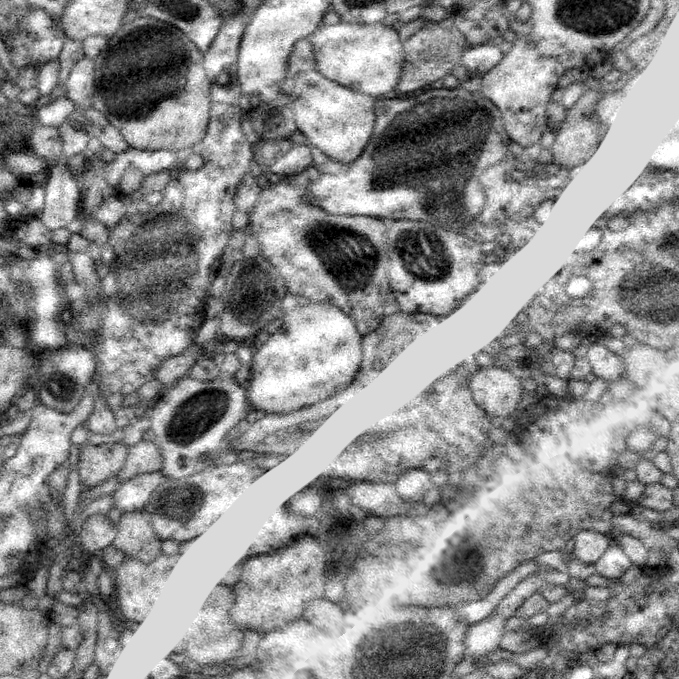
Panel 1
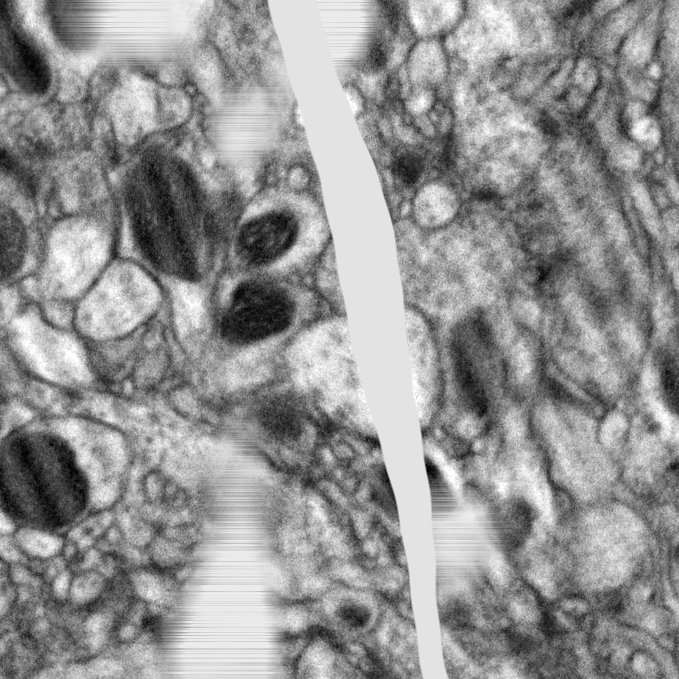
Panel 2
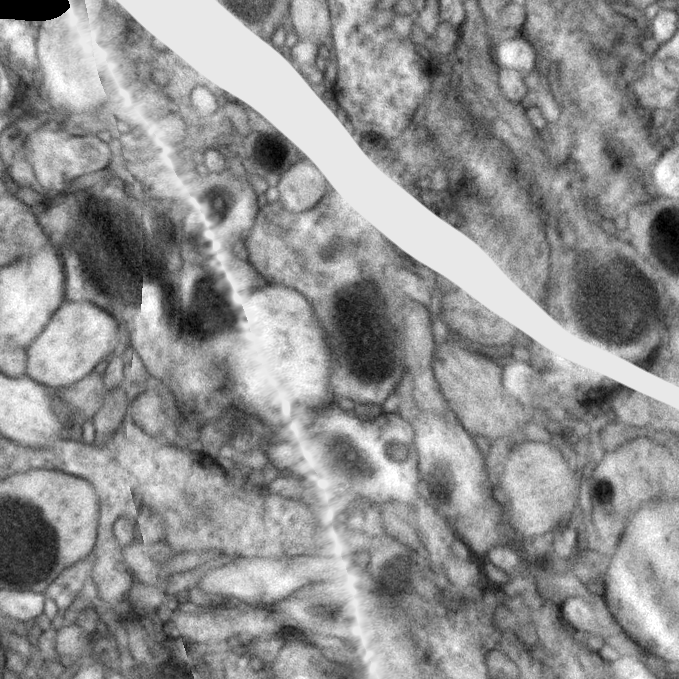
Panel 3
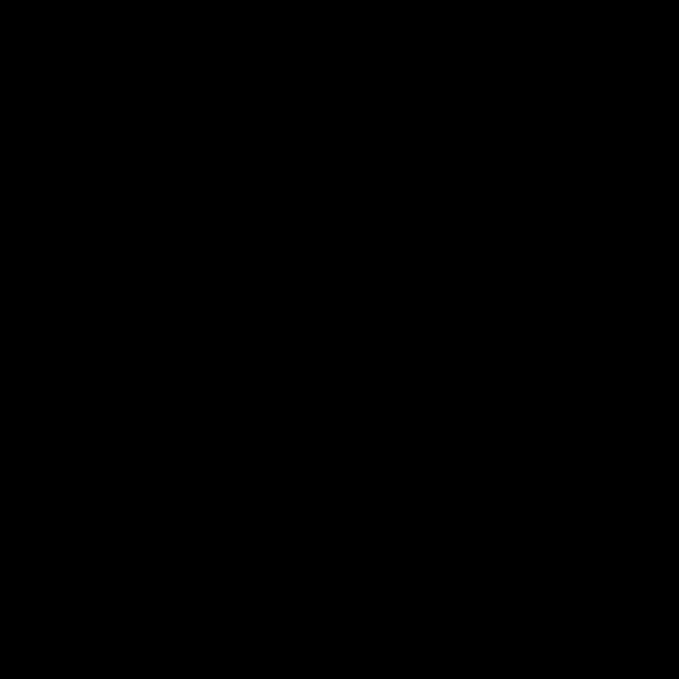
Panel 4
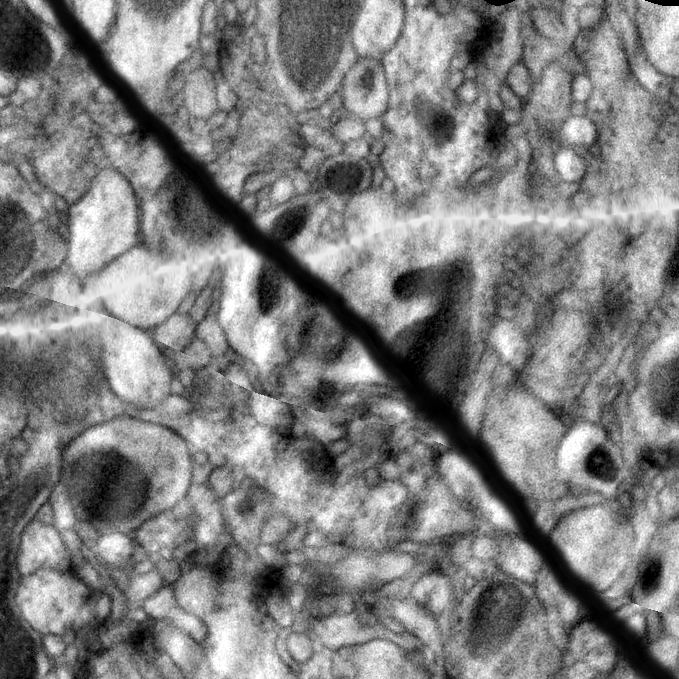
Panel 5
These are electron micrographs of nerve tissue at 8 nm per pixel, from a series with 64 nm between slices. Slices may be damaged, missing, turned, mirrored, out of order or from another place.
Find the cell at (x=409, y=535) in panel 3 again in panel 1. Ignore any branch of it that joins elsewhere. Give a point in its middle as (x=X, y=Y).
(x=143, y=457)

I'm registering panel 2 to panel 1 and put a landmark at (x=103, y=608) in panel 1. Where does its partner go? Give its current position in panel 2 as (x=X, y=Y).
(x=600, y=612)

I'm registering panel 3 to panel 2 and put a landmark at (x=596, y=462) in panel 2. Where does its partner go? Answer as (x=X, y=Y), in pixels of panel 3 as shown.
(x=507, y=406)

